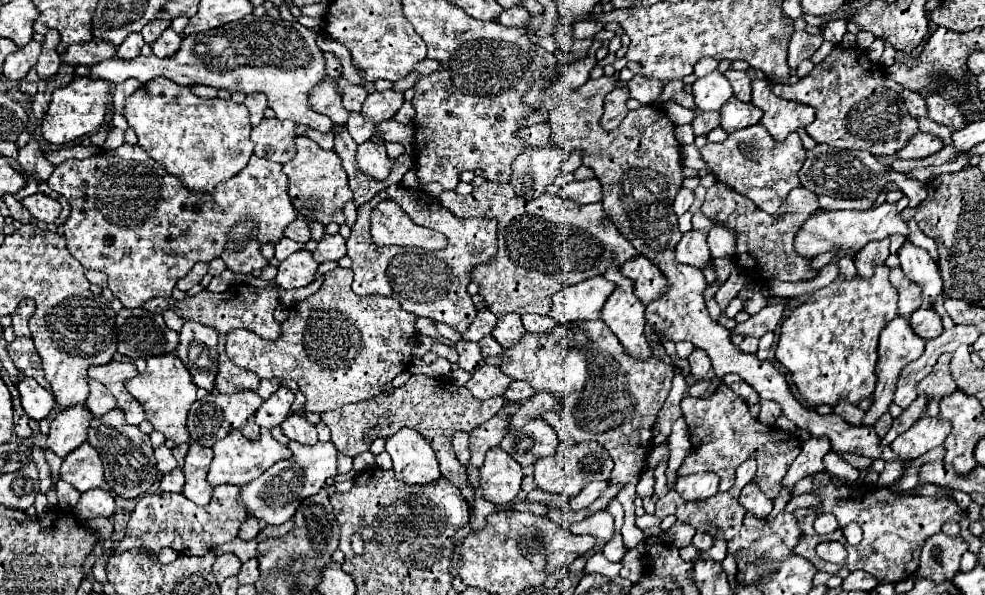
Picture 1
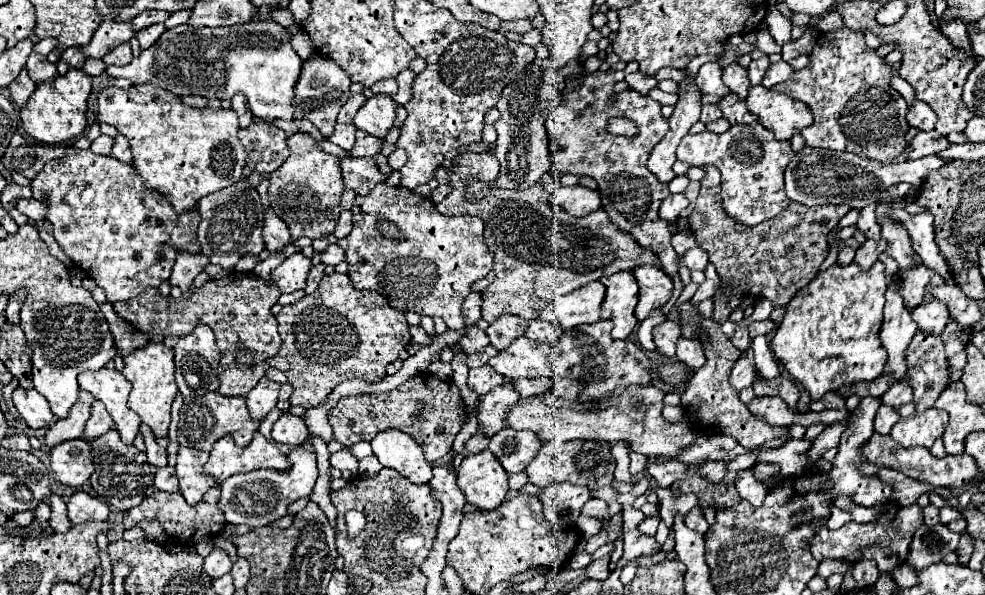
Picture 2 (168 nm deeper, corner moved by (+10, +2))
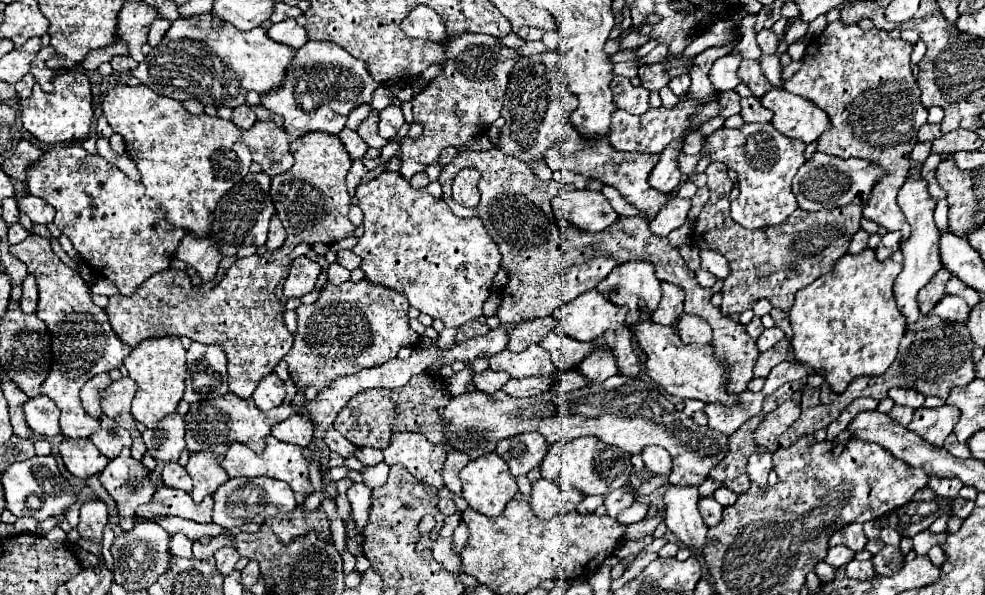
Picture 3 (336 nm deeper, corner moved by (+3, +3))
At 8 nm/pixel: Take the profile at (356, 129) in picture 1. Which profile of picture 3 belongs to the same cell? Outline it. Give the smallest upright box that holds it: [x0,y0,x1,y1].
[339,128,367,160]

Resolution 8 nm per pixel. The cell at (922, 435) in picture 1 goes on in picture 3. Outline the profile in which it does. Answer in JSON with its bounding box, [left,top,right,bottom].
[909,406,961,446]

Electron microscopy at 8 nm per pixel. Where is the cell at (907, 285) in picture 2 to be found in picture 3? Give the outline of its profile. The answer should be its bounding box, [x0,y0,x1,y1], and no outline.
[917,268,951,314]

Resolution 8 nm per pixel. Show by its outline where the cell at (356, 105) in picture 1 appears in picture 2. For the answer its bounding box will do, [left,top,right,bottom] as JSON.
[338,93,366,123]

